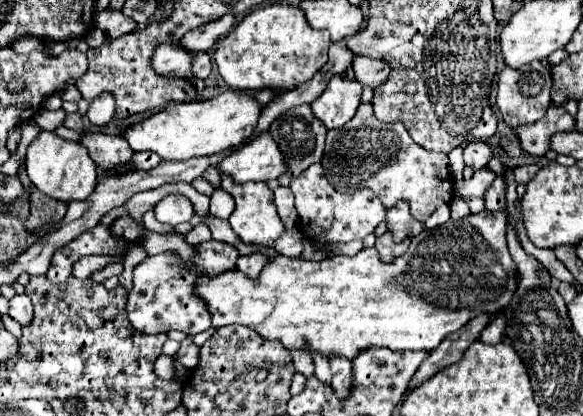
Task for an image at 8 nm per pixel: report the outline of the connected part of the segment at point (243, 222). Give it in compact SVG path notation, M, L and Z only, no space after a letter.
M221 175L221 187L223 191L231 193L235 199L235 211L229 217L229 223L233 231L245 241L253 245L273 247L275 239L283 233L283 223L279 219L279 213L273 203L273 191L267 187L267 183L235 183L233 177Z

